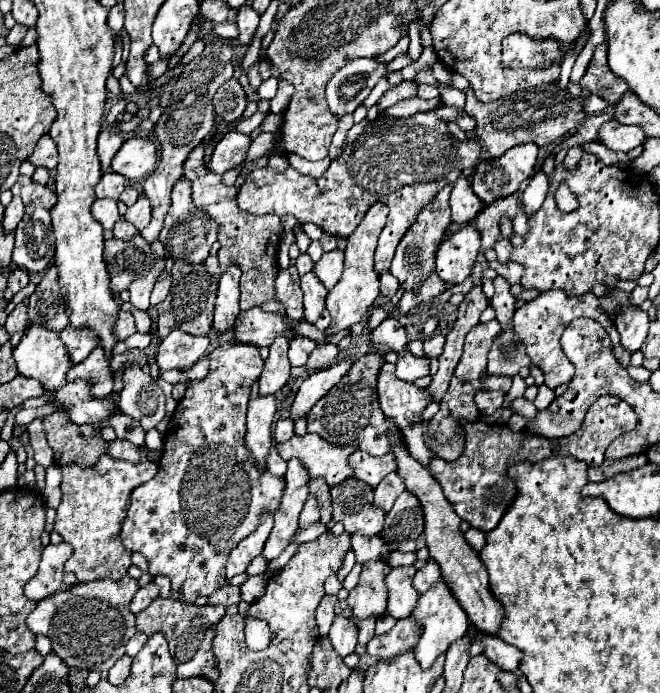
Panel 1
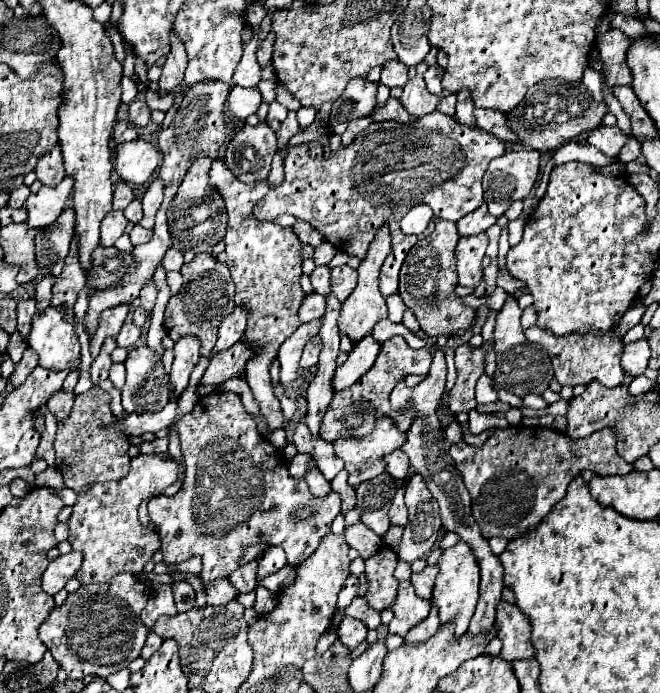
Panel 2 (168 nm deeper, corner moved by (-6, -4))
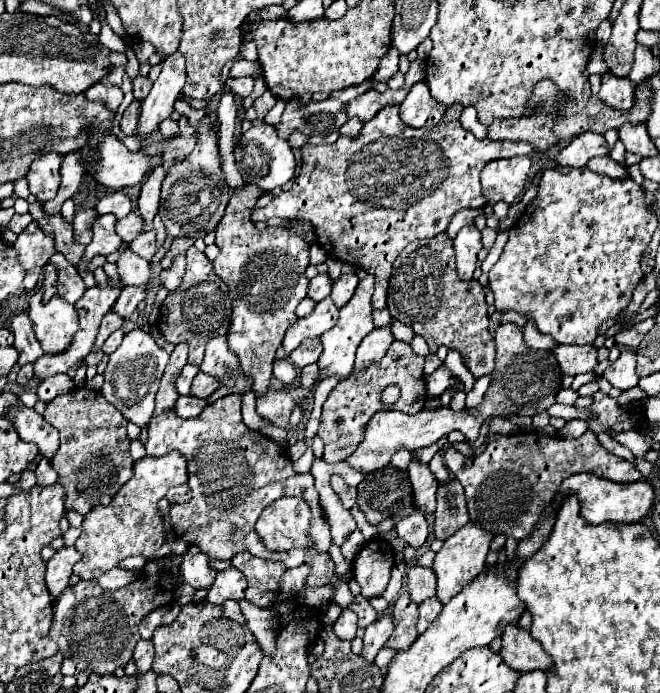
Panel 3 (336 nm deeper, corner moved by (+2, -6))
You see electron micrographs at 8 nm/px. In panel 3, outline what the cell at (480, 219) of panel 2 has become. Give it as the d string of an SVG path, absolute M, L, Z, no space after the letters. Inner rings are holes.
M460 210L458 214L454 214L454 218L452 218L446 234L450 238L454 238L464 226L472 226L474 224L474 218L478 218L480 214L482 214L482 210Z

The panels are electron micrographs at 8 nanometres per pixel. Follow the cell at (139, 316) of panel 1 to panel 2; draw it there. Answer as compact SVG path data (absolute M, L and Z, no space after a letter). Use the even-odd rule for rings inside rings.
M150 280L150 282L146 282L146 286L142 288L142 292L140 292L140 304L142 304L142 308L146 310L146 312L152 312L152 308L154 308L154 302L156 302L156 294L158 294L158 290L156 290L156 284L154 284L154 280Z

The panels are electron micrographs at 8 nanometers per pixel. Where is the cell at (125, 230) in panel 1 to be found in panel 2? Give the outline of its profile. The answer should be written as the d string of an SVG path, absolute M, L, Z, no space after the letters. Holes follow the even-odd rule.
M134 226L134 230L130 232L130 240L132 240L134 246L146 244L150 238L152 238L152 230L146 230L146 228L142 228L142 226Z

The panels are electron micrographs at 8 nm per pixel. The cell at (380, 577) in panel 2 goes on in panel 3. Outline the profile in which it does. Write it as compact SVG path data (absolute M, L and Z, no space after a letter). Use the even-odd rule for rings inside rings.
M370 540L354 560L354 580L362 588L362 596L372 600L384 594L390 570L394 566L394 550L384 540Z

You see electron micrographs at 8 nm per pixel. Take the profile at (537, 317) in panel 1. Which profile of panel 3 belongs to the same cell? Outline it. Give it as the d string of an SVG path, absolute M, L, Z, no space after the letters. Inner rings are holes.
M556 346L552 350L562 376L572 376L572 366L576 374L594 372L598 366L598 356L594 346Z

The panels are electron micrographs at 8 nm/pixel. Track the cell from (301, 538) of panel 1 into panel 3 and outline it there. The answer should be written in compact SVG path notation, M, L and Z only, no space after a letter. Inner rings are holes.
M176 344L156 394L154 418L148 426L146 440L146 454L164 456L176 450L186 458L188 464L188 486L192 490L192 500L186 504L172 504L168 508L174 534L186 544L198 546L212 560L230 560L238 552L250 552L266 560L280 560L284 562L284 566L294 568L304 562L302 550L268 550L262 538L256 534L254 524L258 520L258 514L272 500L278 500L282 496L298 496L312 506L314 526L310 528L310 534L314 545L320 552L328 552L331 545L330 530L326 518L326 523L320 524L324 522L324 508L320 506L320 494L314 490L314 478L310 474L296 476L286 450L282 450L268 436L258 436L242 422L242 397L239 394L230 394L212 402L196 418L178 418L168 412L168 406L174 406L179 397L176 378L180 376L186 358L188 344ZM288 464L290 470L286 470Z

